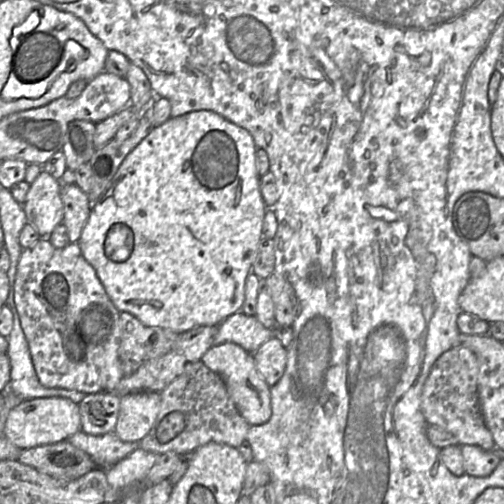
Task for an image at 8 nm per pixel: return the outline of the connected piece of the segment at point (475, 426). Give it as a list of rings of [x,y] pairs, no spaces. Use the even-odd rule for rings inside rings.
[[[452,347],[433,364],[421,394],[421,411],[428,426],[439,426],[451,433],[458,445],[475,445],[494,450],[495,442],[485,424],[478,396],[479,362],[466,347]]]

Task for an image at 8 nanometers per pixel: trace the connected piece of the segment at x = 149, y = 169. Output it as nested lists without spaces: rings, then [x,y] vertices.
[[[208,110],[192,111],[170,118],[155,126],[126,156],[108,190],[92,203],[90,216],[78,241],[82,255],[96,270],[109,298],[120,312],[129,312],[144,325],[172,330],[178,334],[199,326],[219,325],[241,311],[245,298],[245,282],[251,271],[262,237],[263,219],[267,207],[260,192],[260,175],[256,168],[256,144],[244,128]]]

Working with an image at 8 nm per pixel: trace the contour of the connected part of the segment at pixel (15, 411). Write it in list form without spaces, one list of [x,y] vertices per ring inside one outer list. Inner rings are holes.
[[[64,397],[23,400],[10,411],[5,424],[6,437],[13,445],[22,450],[67,440],[80,429],[79,406],[72,400]]]

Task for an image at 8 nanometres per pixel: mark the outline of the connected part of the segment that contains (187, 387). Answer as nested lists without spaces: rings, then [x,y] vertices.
[[[201,360],[187,364],[182,373],[160,392],[160,397],[160,410],[151,430],[139,442],[140,449],[157,455],[175,452],[182,457],[209,442],[223,443],[237,448],[244,440],[247,440],[250,424],[237,410],[228,394],[224,380]]]

